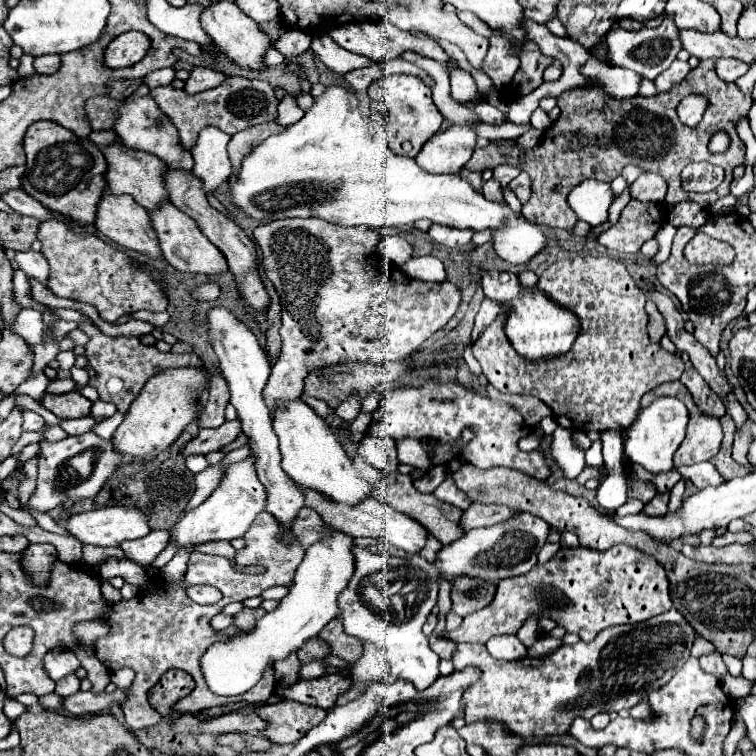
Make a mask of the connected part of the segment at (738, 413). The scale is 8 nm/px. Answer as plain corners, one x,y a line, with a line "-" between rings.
729,394
723,402
725,402
725,406
727,406
727,414
733,416
733,420
735,420
735,424
737,424
737,430
741,430
743,424
745,424
745,420
749,418
747,412
745,412
745,408
743,408
743,406
737,402
737,398
731,396
731,394

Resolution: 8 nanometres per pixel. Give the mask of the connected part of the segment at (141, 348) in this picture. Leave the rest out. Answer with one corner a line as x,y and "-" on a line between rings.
79,324
81,330
89,334
89,342
85,346
87,354
87,372
91,374
91,386
99,392
99,398
105,402
115,402
117,410
127,412
129,404
141,392
145,382
163,368
177,368
177,366
201,366
201,358
197,354
163,354
155,346
145,346
135,336
107,336
97,326

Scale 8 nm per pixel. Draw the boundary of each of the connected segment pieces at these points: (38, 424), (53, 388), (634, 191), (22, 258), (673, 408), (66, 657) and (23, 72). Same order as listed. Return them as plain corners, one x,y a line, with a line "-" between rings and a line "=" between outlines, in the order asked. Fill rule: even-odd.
25,410
25,412
23,412
23,418
25,418
25,422
23,422
23,430
27,430
27,432
41,432
43,426
45,426
45,422
41,420
41,416
39,416
37,412
=
61,376
61,378
55,378
55,380
51,380
49,384
47,384
47,394
67,394
67,392
71,392
71,390
75,390
75,382
71,380
71,378
67,378
67,376
=
643,172
631,186
631,196
637,200
653,200
653,202
663,202
665,192
667,192
667,182
661,178
661,174
653,172
=
27,250
27,252
17,252
15,256
19,268
29,274
31,278
39,280
41,284
47,284
47,274
49,274
49,264
45,260
45,256
41,252
33,252
33,250
=
659,396
647,408
643,408
637,420
623,432
623,448
627,460
641,464
651,474
673,470
673,454
685,438
685,428
689,422
687,406
673,396
=
57,648
45,656
45,670
55,682
67,674
73,674
77,668
81,668
81,662
71,650
67,652
63,648
=
24,54
21,57
20,64
17,68
17,72
21,78
27,78
36,73
33,66
34,59
30,54

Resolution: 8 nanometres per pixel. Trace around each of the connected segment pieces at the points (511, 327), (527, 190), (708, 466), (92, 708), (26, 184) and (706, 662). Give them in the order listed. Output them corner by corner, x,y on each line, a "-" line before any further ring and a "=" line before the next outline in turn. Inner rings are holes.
483,270
481,288
487,298
499,300
501,304
513,308
513,312
509,314
509,318
505,322
505,334
509,336
513,348
531,360
541,358
541,356
557,356
557,354
565,354
567,350
571,350
571,346
579,334
577,316
571,310
557,306
555,302
551,302
547,296
537,292
535,288
533,290
521,288
518,276
513,273
509,273
509,275
510,280
501,284
497,270
=
521,172
509,186
517,194
521,204
525,204
529,200
529,196
531,196
531,180
529,180
529,176
525,172
=
703,462
703,464
695,464
695,466
679,466
677,470
685,480
691,480
699,490
707,488
707,486
719,486
723,482
721,474
717,472
717,468
711,462
=
115,690
113,694
93,694
93,692
77,692
69,698
63,698
63,708
69,714
97,714
107,710
111,704
121,704
125,700
127,690
=
35,122
25,134
25,154
27,154
27,172
23,178
23,190
39,200
43,206
73,216
81,224
95,222
97,204
105,192
105,156
87,138
73,136
67,128
61,128
53,122
=
717,650
711,652
711,654
701,656
699,662
701,662
701,668
703,668
705,672
709,672
709,674
713,674
713,676
717,676
717,678
723,678
723,676
727,674
727,668
725,668
725,664
723,664
721,652
717,652

